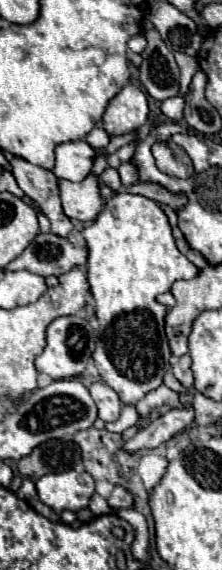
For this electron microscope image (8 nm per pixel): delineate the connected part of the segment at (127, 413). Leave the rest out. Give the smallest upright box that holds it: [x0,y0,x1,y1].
[106,405,138,431]

